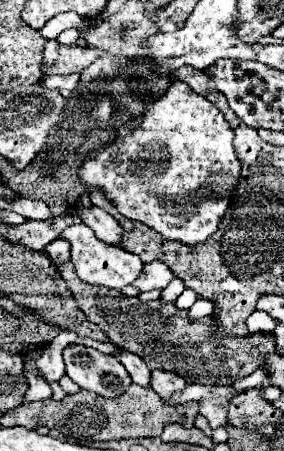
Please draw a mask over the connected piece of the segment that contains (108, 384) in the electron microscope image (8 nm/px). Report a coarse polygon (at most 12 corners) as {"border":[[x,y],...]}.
{"border":[[83,344],[63,350],[67,376],[99,396],[131,384],[111,354]]}

